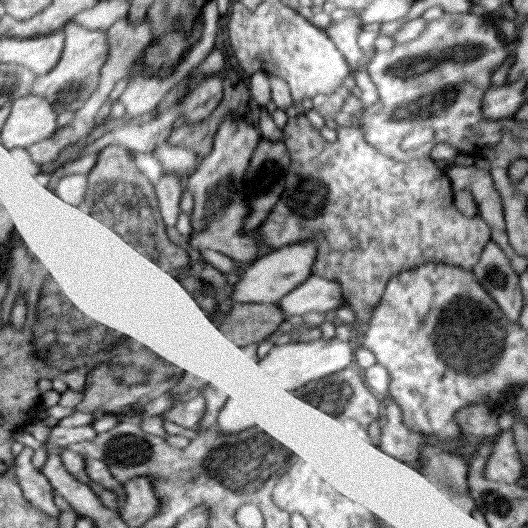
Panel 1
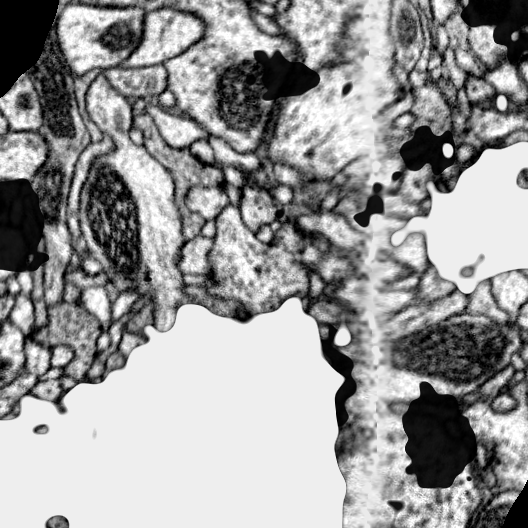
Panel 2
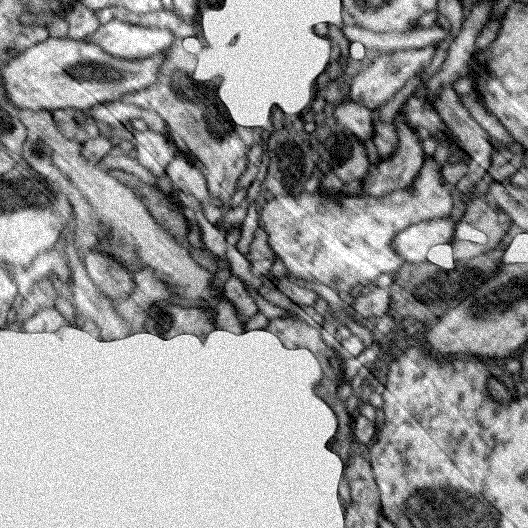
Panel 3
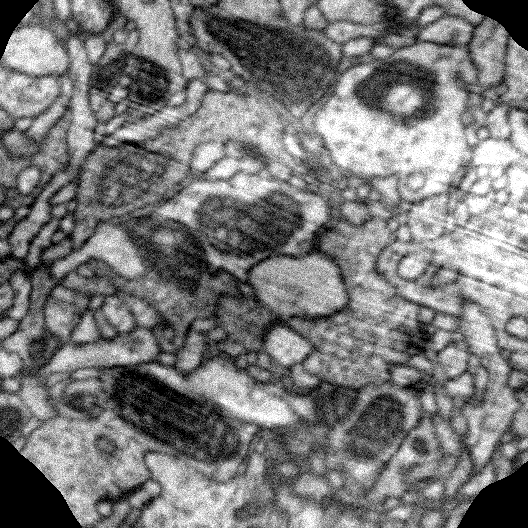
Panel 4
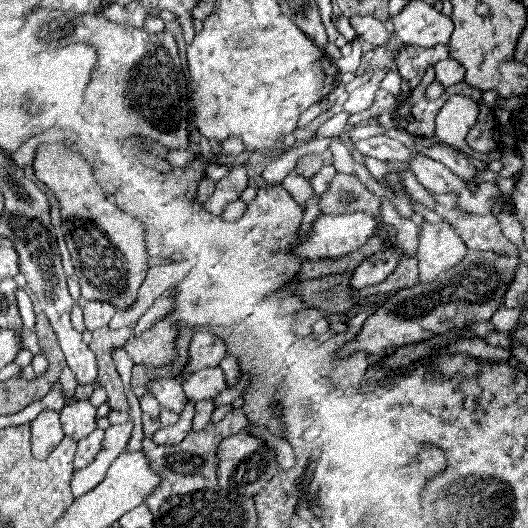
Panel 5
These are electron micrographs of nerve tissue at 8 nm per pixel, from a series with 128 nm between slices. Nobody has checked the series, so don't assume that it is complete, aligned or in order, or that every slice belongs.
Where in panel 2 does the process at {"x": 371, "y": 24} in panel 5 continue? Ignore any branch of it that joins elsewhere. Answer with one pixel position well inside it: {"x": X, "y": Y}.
{"x": 477, "y": 89}

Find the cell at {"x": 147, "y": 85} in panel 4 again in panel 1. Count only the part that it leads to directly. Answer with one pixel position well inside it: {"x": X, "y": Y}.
{"x": 30, "y": 121}

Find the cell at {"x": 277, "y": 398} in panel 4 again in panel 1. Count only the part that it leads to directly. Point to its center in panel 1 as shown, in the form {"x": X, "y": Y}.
{"x": 290, "y": 367}

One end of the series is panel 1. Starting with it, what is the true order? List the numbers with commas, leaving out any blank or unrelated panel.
1, 4, 5, 2, 3

